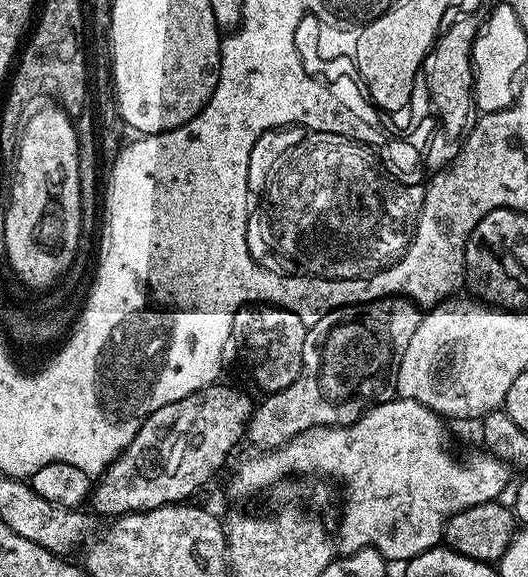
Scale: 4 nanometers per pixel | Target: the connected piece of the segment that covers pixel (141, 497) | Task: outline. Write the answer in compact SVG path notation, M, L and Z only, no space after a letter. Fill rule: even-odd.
M211 384L179 402L171 402L152 412L143 421L131 444L101 473L92 489L92 511L98 517L120 518L131 512L150 512L152 508L162 508L165 504L188 501L224 466L229 451L246 435L255 404L243 393L233 388L224 388L223 384Z

